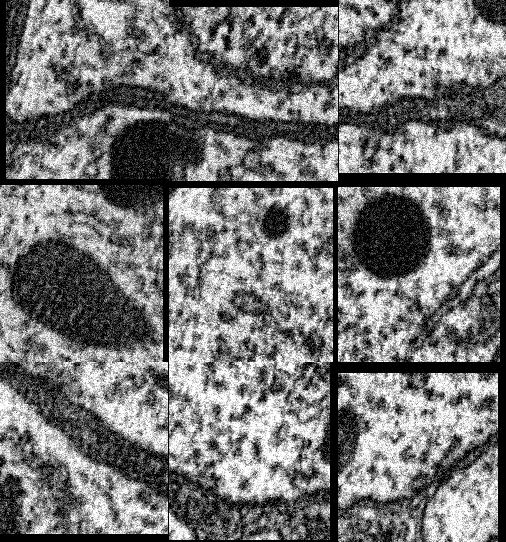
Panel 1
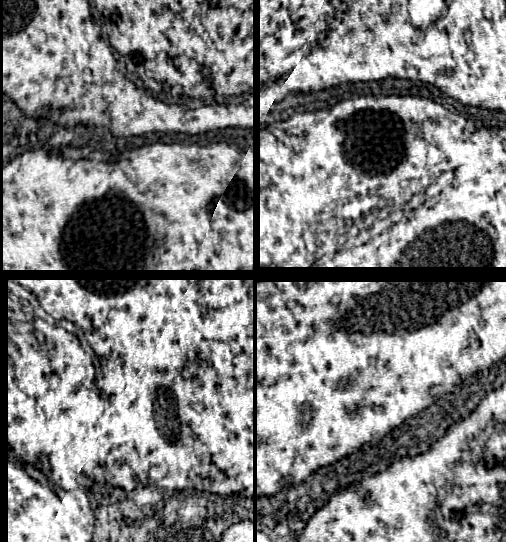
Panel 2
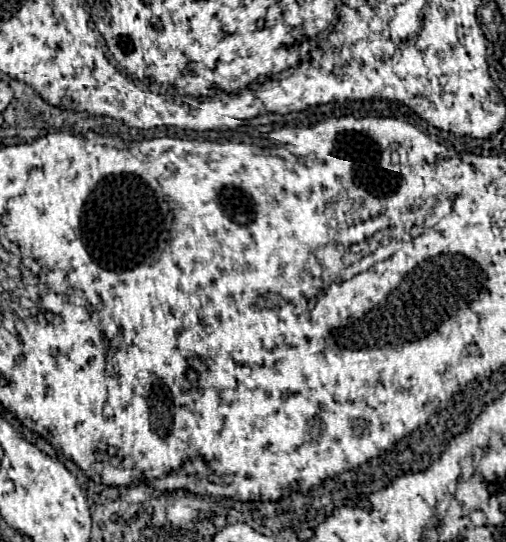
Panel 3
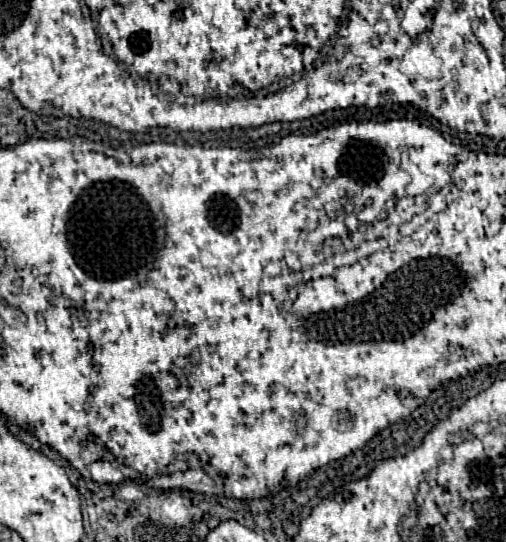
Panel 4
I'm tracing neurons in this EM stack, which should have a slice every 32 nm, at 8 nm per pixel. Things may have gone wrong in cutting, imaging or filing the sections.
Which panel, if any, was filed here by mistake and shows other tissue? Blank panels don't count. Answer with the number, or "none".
none

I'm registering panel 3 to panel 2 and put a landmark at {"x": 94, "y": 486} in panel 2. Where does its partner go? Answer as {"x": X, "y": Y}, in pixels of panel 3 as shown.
{"x": 90, "y": 486}

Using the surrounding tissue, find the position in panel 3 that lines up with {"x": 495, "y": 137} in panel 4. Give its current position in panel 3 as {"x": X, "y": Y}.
{"x": 479, "y": 141}

